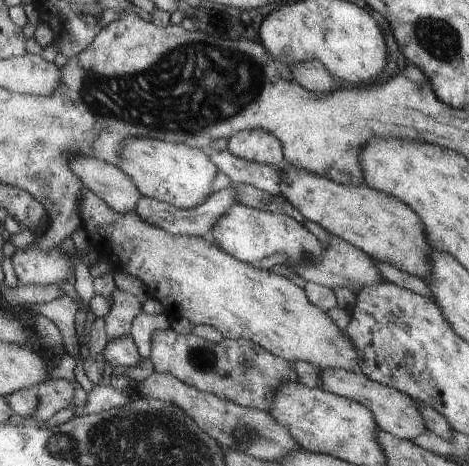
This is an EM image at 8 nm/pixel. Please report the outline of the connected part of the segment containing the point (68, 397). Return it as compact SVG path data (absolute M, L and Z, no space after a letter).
M62 378L50 379L39 385L36 390L40 397L40 406L36 414L29 418L39 425L45 425L46 421L49 421L61 409L74 407L75 385L71 381Z

